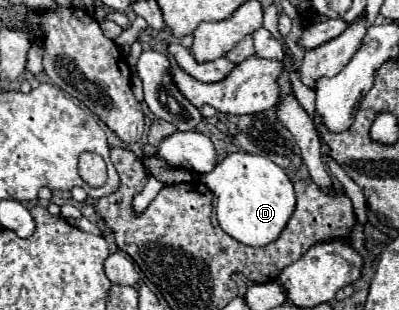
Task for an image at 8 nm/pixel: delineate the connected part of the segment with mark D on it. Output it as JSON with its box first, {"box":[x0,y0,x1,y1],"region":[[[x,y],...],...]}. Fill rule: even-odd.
{"box":[200,151,296,247],"region":[[[242,151],[232,153],[210,173],[200,175],[200,181],[204,181],[216,195],[216,219],[220,227],[244,245],[262,247],[276,241],[294,213],[296,197],[292,181],[282,167],[264,155],[250,155]]]}

